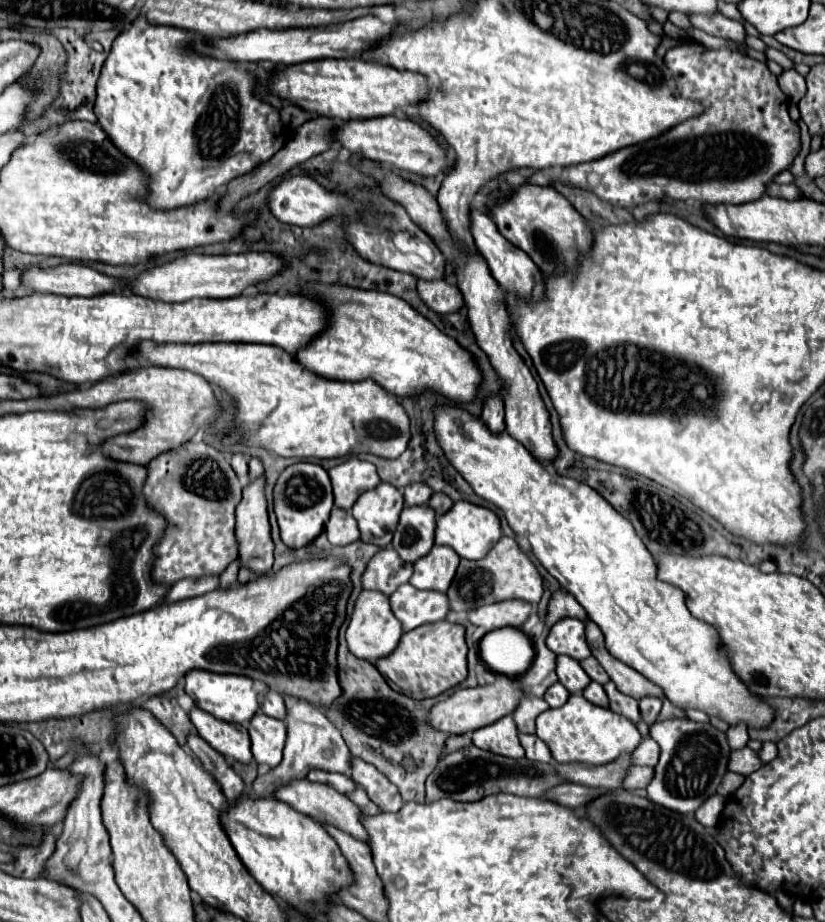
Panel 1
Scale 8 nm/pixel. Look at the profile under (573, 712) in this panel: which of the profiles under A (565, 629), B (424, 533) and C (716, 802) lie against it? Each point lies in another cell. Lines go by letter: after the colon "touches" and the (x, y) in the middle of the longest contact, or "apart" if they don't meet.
A: apart
B: apart
C: apart

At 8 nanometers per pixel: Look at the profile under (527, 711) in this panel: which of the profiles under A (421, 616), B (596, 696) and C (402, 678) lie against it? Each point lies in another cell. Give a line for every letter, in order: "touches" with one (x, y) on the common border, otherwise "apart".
A: apart
B: apart
C: apart

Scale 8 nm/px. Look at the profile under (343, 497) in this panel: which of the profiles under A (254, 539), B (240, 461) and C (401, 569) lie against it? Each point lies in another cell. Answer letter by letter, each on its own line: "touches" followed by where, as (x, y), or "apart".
A: apart
B: apart
C: apart

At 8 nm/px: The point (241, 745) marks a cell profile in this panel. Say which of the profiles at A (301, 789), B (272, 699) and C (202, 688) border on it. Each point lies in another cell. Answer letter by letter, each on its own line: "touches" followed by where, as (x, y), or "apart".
A: apart
B: apart
C: touches (218, 717)

